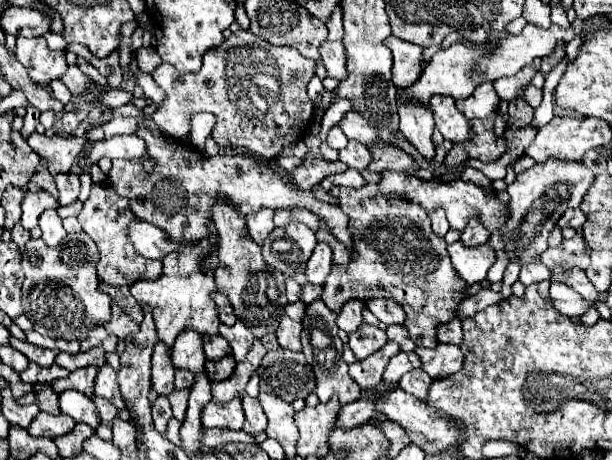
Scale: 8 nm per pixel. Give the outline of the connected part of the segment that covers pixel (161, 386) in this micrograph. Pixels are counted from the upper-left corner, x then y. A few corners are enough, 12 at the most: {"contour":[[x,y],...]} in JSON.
{"contour":[[156,343],[152,389],[168,397],[174,391],[170,349]]}

